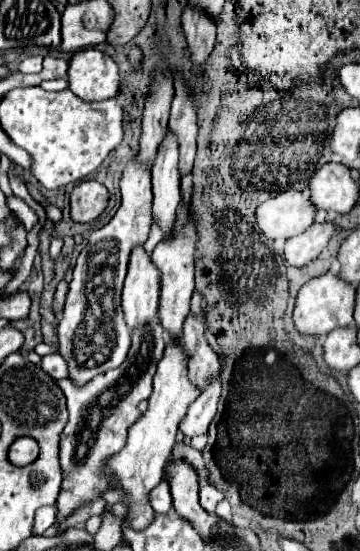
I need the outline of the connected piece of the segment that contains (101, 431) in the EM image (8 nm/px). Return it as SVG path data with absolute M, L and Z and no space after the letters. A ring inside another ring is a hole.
M161 324L145 326L145 330L133 330L131 350L127 354L127 360L119 368L99 374L83 386L77 386L67 378L57 380L57 386L67 398L69 410L69 420L61 432L59 442L63 484L57 498L57 520L69 516L83 502L95 500L99 492L109 490L109 482L105 482L105 478L101 478L97 470L101 470L101 462L109 454L115 454L117 450L121 450L121 446L125 446L127 428L141 416L137 404L141 400L147 400L151 394L151 380L167 342L169 336L165 334L165 330L161 330Z

